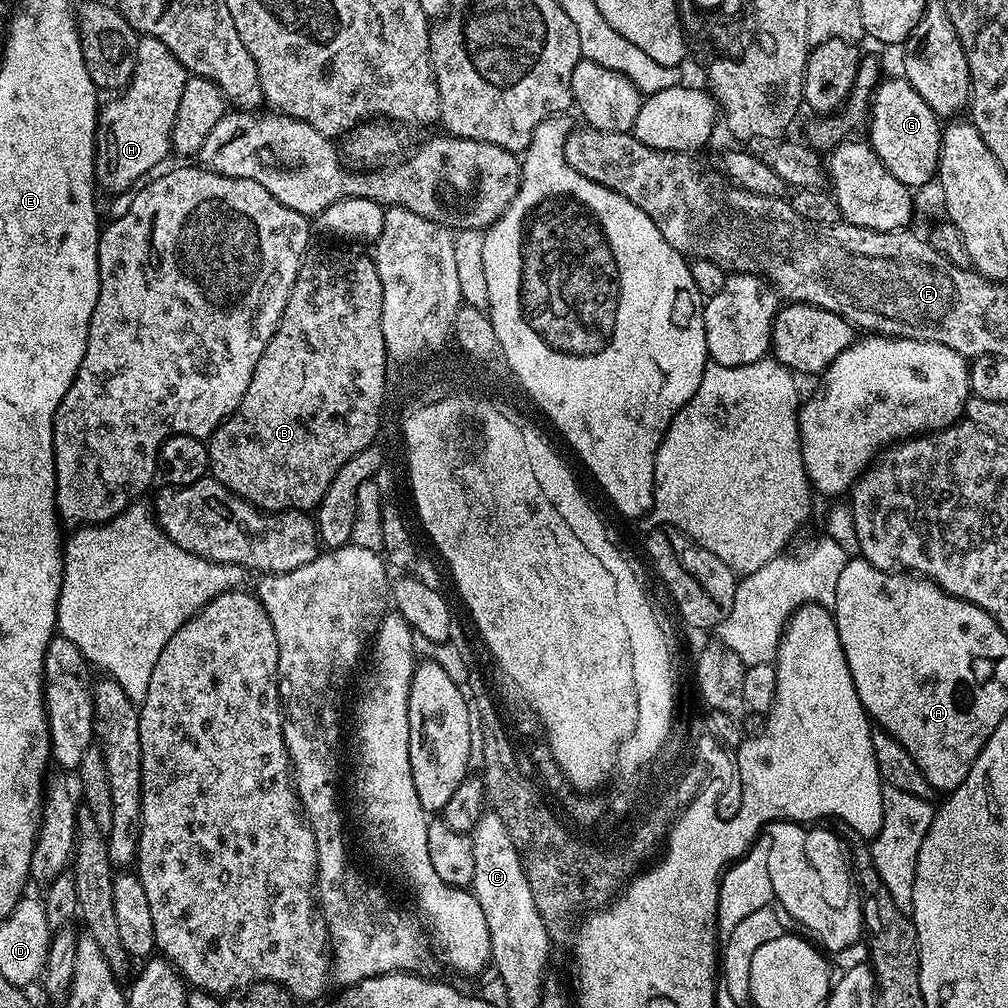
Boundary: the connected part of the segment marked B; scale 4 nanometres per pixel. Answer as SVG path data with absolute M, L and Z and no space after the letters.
M309 247L304 253L304 261L300 263L298 278L290 290L290 298L286 302L286 310L280 319L280 325L270 338L262 358L258 358L258 366L246 386L246 394L242 402L224 421L207 437L208 462L211 479L217 480L224 487L225 493L240 496L243 503L264 514L281 512L303 512L315 509L326 494L330 482L334 482L334 474L354 458L362 450L373 447L377 443L376 435L380 432L380 411L384 408L384 387L388 384L388 364L390 357L384 348L382 334L382 282L378 278L376 261L364 252L355 252L355 247L316 248Z

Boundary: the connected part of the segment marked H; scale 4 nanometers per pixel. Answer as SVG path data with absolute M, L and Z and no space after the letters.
M139 37L132 81L96 117L96 182L103 191L124 192L131 184L139 185L170 156L174 118L188 77L178 58L158 38Z

